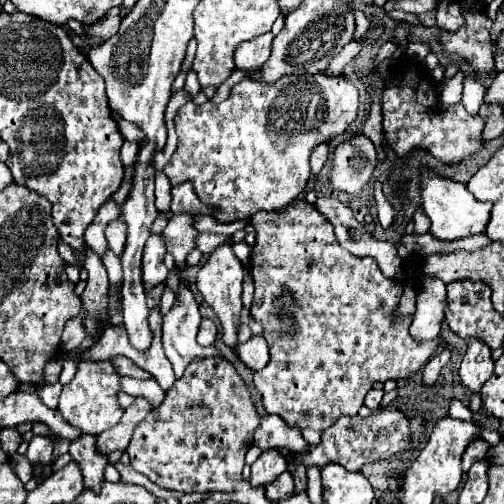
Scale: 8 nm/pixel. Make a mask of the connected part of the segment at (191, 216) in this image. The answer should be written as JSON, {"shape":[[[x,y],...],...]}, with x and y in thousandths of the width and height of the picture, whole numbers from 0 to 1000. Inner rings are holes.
{"shape":[[[355,423],[335,435],[335,446],[327,450],[323,466],[331,474],[331,498],[347,510],[347,534],[363,542],[371,534],[371,506],[387,494],[387,478],[395,458],[387,454],[387,438],[395,427],[387,423]],[[335,454],[343,454],[343,470],[331,466]]]}

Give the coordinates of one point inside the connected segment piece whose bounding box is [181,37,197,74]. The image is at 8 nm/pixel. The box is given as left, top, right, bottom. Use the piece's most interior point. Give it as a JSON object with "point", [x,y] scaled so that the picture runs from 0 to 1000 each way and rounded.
{"point":[379,97]}

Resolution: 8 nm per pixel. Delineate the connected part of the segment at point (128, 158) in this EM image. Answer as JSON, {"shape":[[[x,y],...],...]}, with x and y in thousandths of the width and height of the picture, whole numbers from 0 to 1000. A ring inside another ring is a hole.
{"shape":[[[248,280],[238,296],[238,315],[246,329],[256,329],[268,321],[274,306],[274,288],[264,282]]]}

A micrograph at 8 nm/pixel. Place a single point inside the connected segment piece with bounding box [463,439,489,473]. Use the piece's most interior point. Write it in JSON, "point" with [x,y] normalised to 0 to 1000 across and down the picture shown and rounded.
{"point":[948,893]}

